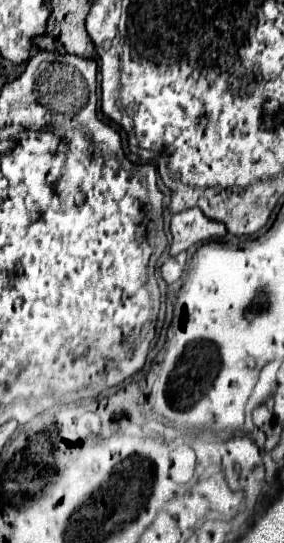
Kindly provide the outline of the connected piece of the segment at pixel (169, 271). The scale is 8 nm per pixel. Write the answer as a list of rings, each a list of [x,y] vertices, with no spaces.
[[[169,258],[165,264],[163,264],[163,268],[161,268],[161,274],[163,274],[163,278],[165,278],[165,282],[175,282],[175,280],[179,280],[181,278],[181,274],[183,274],[183,264],[181,262],[177,262],[177,258]]]

